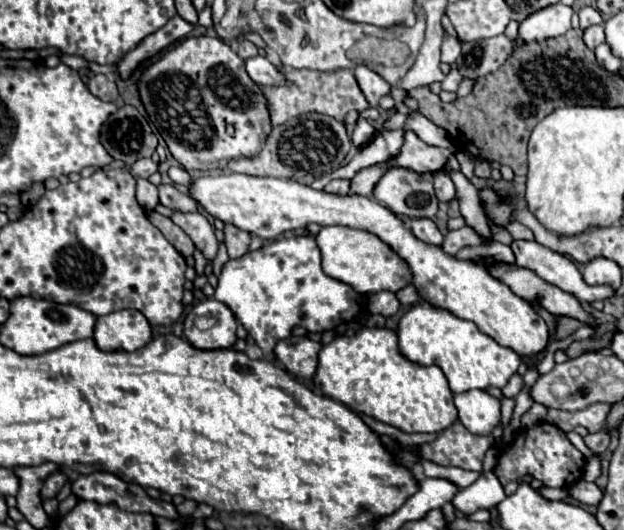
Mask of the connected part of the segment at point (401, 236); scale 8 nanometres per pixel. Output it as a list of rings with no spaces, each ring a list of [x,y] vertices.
[[[239,173],[195,179],[191,185],[191,193],[193,199],[201,203],[215,219],[249,231],[251,235],[259,235],[261,239],[275,239],[285,231],[303,229],[309,223],[317,223],[321,227],[345,225],[369,231],[377,235],[383,243],[387,243],[403,261],[407,261],[413,277],[413,287],[417,289],[421,301],[427,301],[437,309],[445,309],[459,319],[473,321],[479,331],[485,331],[485,335],[493,335],[497,343],[513,347],[513,351],[517,351],[519,355],[535,355],[547,347],[549,327],[533,311],[531,303],[517,297],[503,281],[493,277],[485,265],[455,259],[453,255],[445,253],[443,247],[423,243],[411,233],[409,227],[405,227],[405,223],[393,211],[389,211],[375,199],[363,195],[341,197],[335,193],[311,189],[309,185],[297,183],[293,179],[251,177]]]

